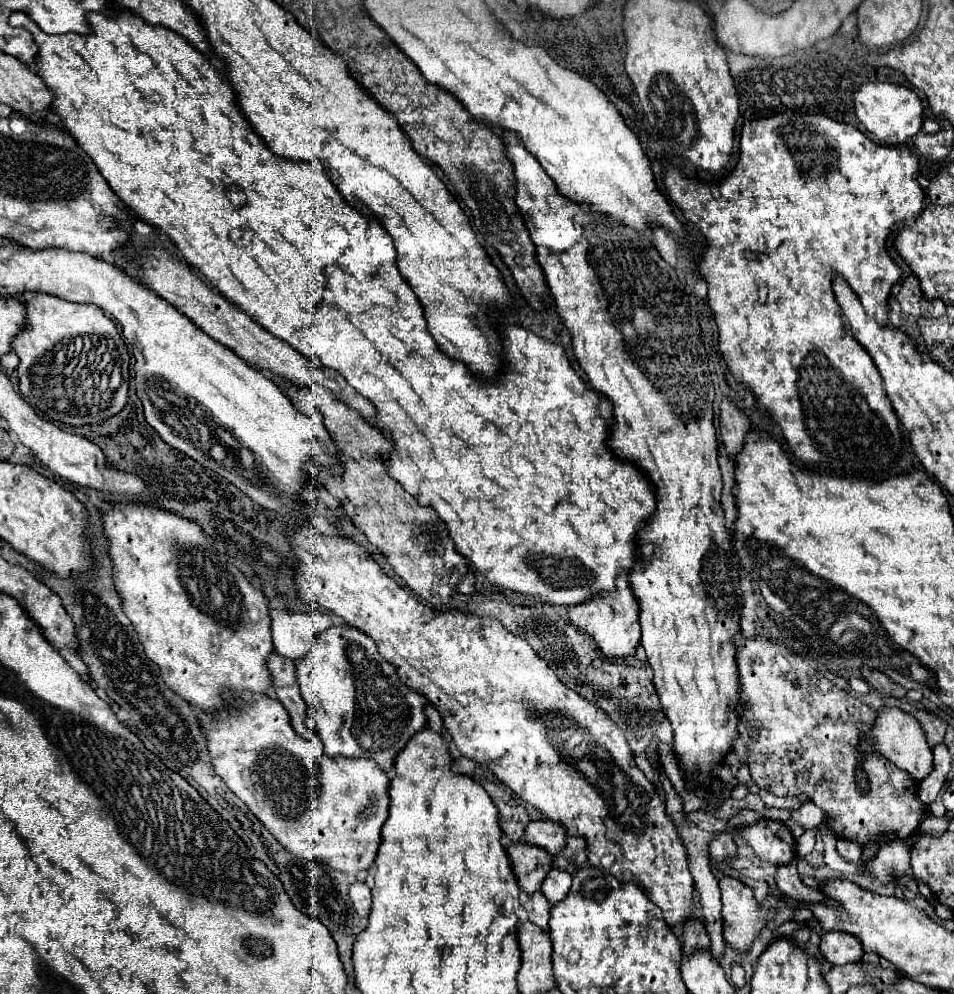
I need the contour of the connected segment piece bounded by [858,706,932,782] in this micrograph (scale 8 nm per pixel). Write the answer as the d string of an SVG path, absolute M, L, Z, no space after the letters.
M884 706L884 708L876 710L876 720L872 720L868 732L860 734L858 750L860 750L862 758L868 756L868 754L886 756L890 762L898 764L898 768L910 772L910 776L918 782L932 772L932 750L926 742L924 728L912 714L908 714L900 708Z

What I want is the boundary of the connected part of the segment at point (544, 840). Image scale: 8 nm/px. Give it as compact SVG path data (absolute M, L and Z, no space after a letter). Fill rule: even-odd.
M536 820L526 826L526 842L544 848L552 856L556 856L566 846L566 830L554 820Z

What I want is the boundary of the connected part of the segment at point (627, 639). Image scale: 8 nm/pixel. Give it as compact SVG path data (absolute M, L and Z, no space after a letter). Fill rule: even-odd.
M620 574L616 580L616 592L598 596L586 604L574 606L568 610L568 616L574 626L584 630L594 638L598 648L610 658L626 658L634 656L640 644L640 624L638 624L638 600L634 600L634 592L630 592L628 576Z

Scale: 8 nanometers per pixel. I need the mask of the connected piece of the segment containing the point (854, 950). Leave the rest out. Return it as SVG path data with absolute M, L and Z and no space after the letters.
M826 932L820 942L820 952L834 966L842 966L848 962L860 962L864 948L854 940L854 936L846 936L846 932Z

